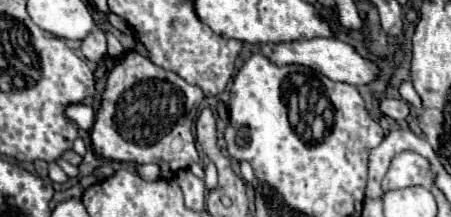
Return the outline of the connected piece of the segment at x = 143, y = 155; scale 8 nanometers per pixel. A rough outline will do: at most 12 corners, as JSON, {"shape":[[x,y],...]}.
{"shape":[[126,52],[90,130],[108,160],[198,162],[198,86]]}

